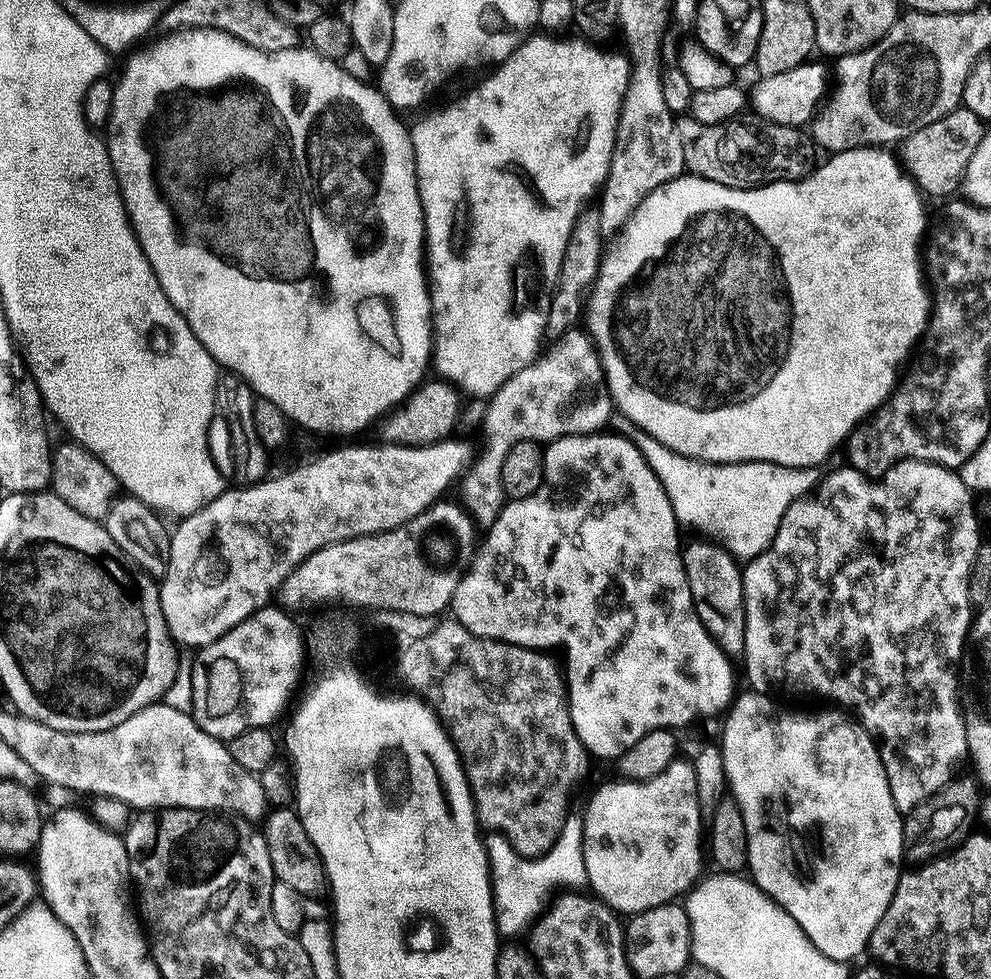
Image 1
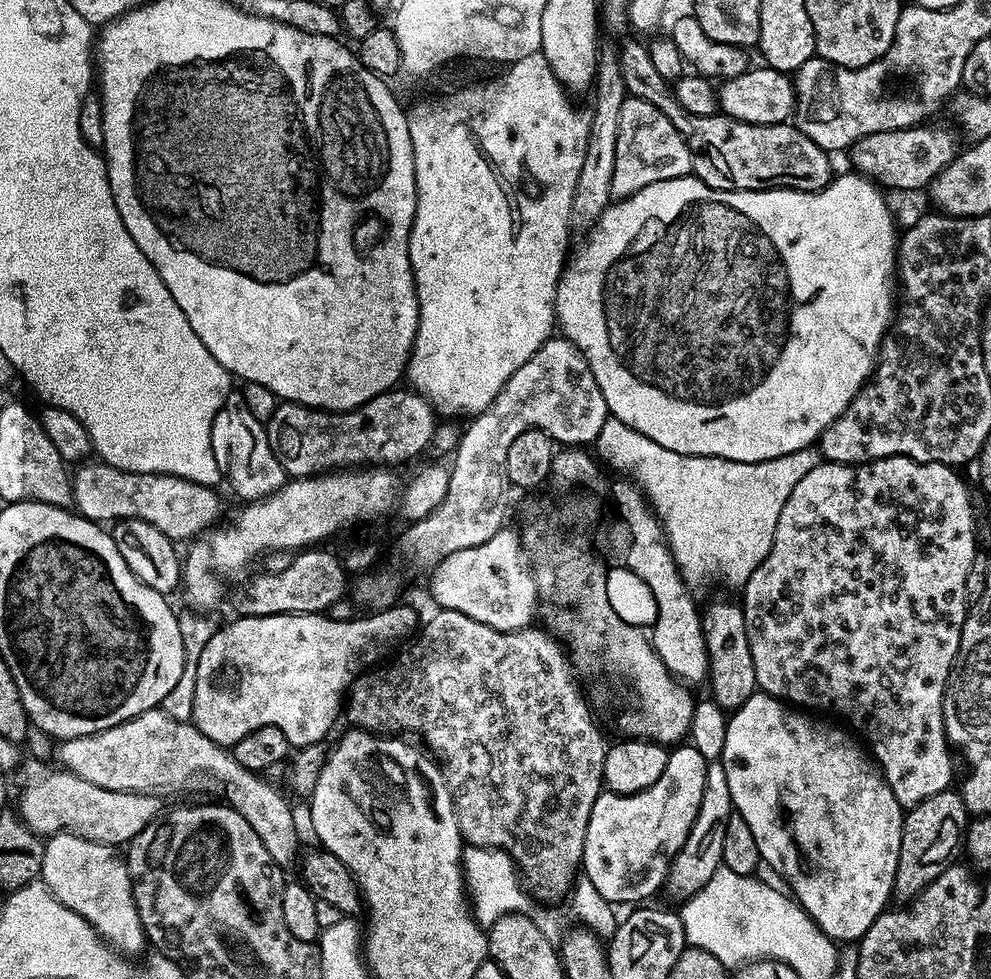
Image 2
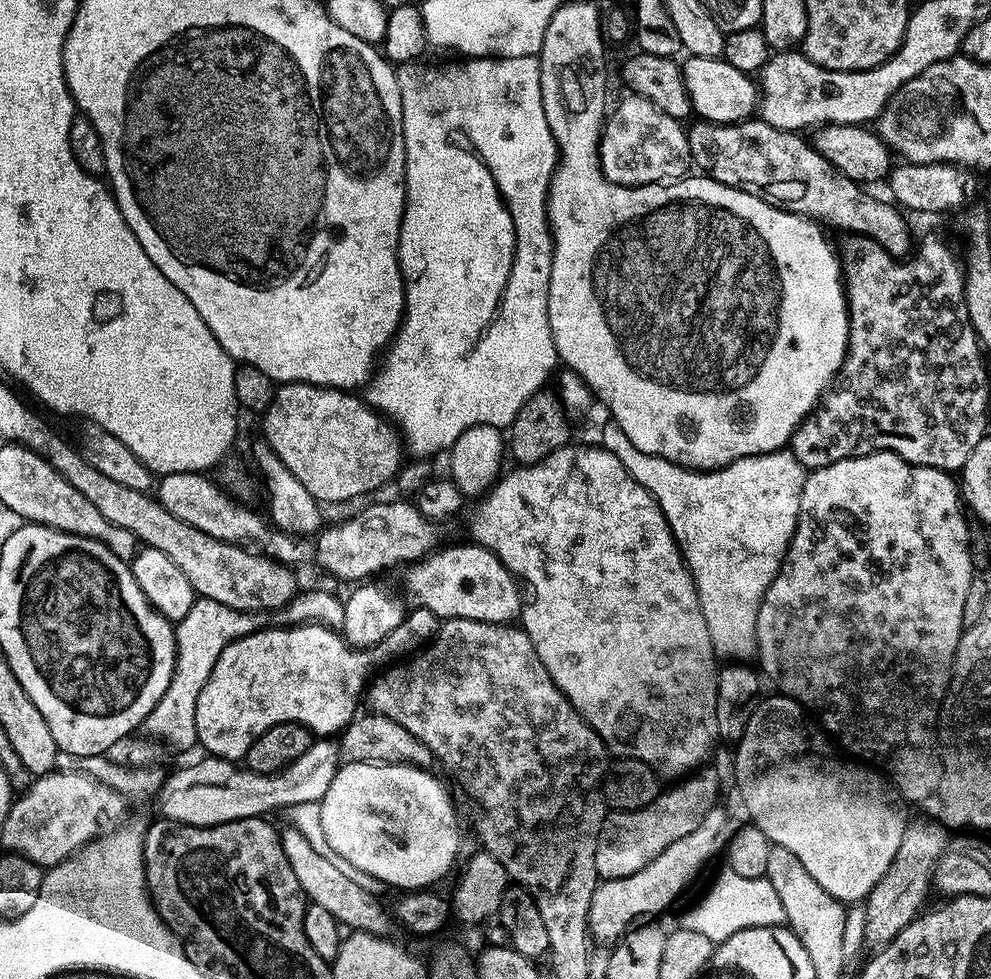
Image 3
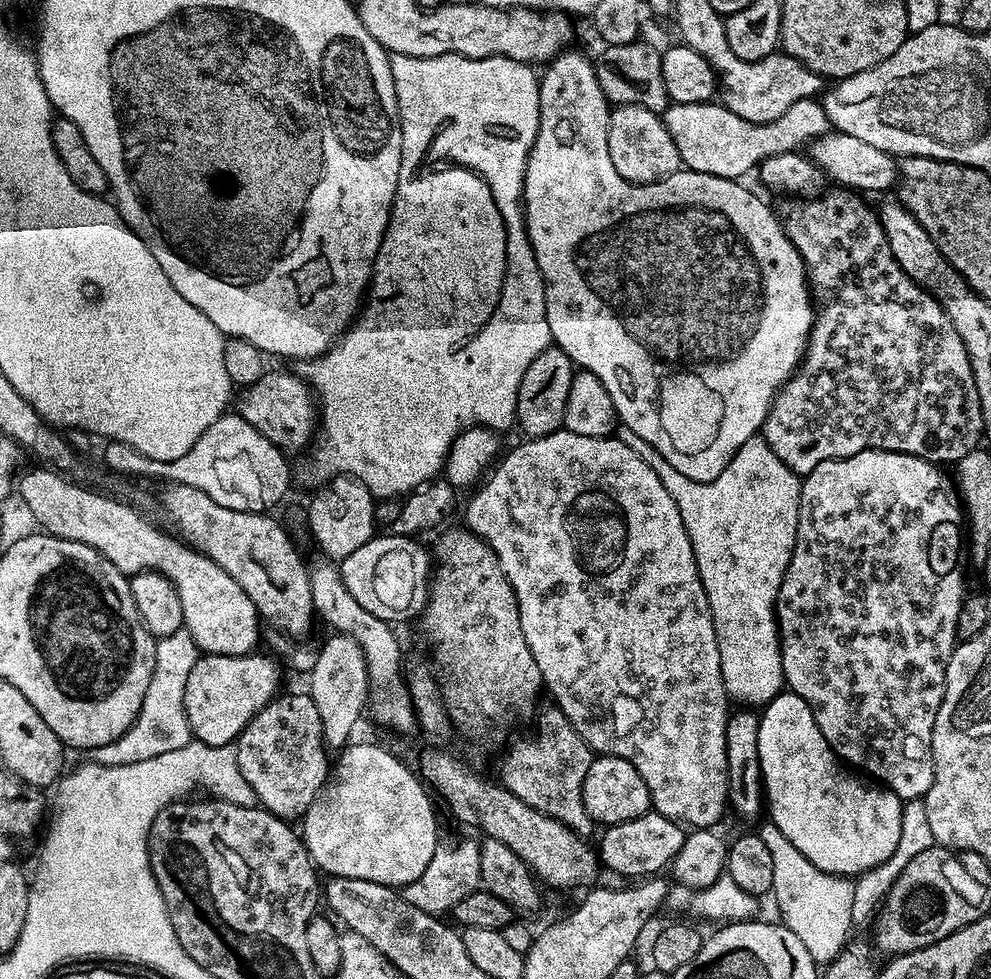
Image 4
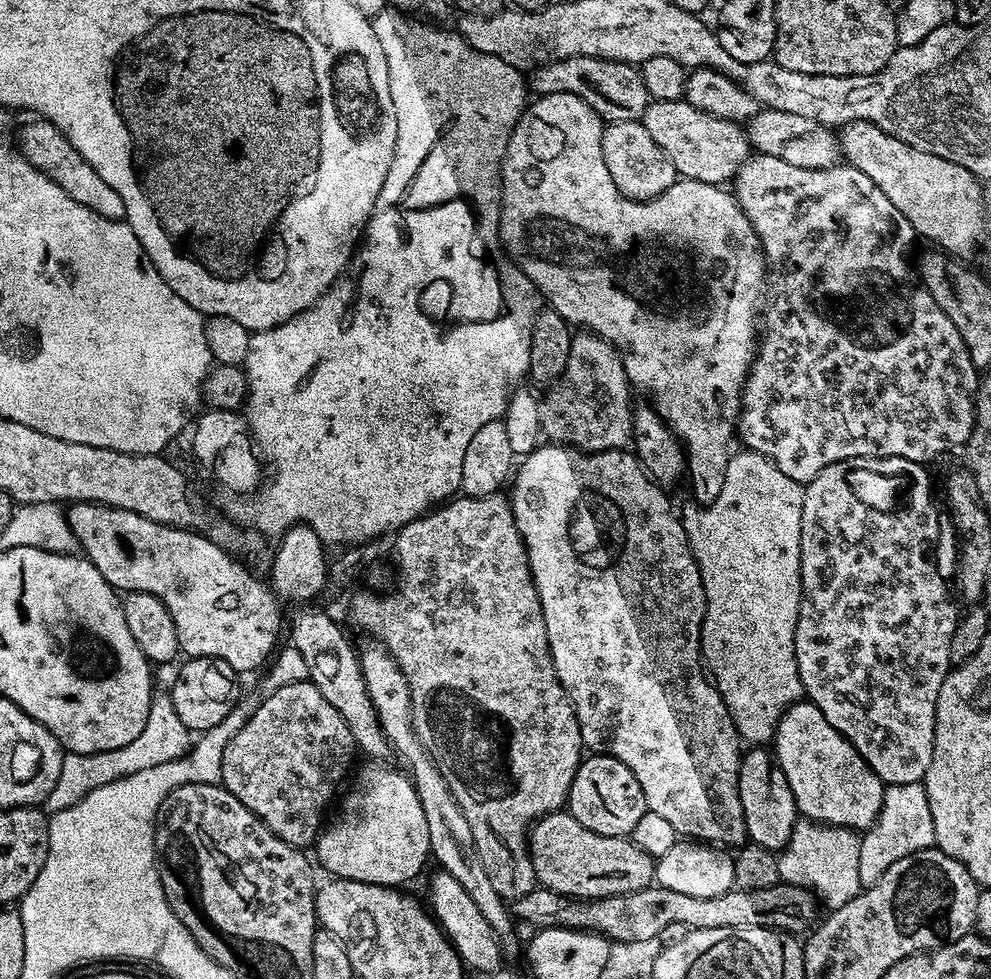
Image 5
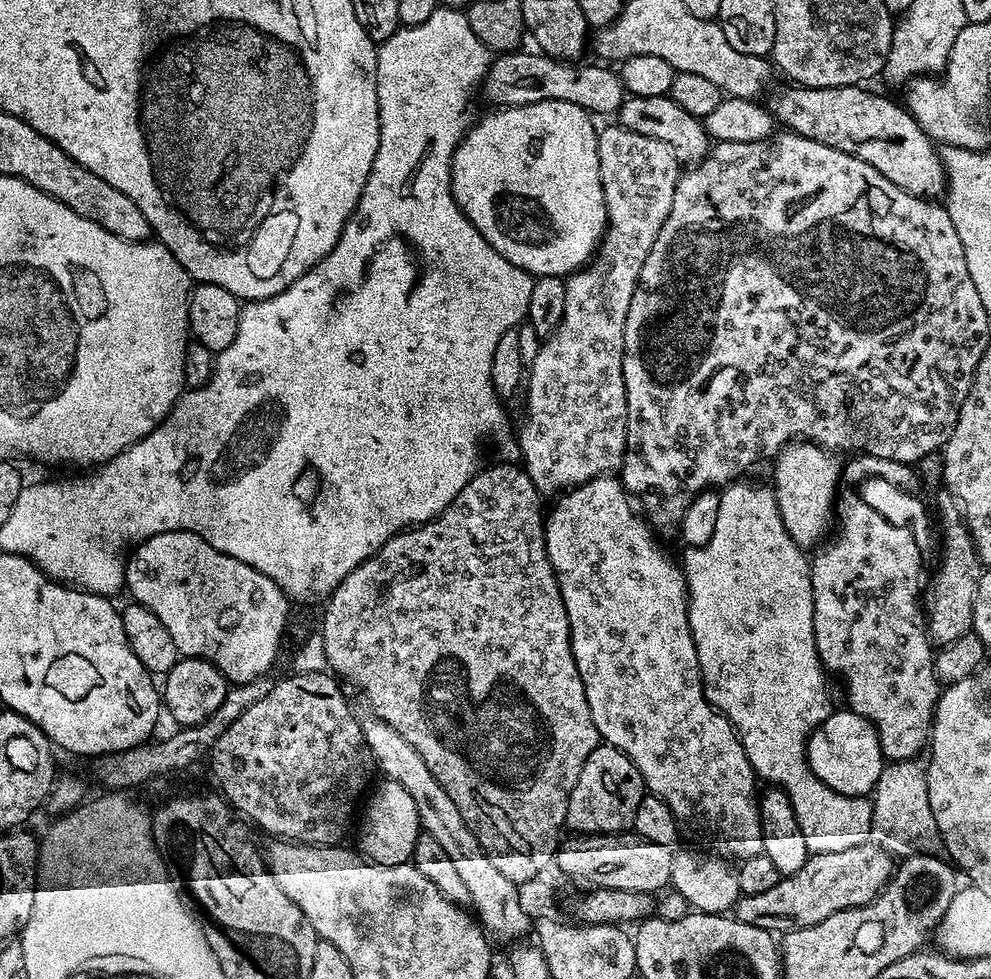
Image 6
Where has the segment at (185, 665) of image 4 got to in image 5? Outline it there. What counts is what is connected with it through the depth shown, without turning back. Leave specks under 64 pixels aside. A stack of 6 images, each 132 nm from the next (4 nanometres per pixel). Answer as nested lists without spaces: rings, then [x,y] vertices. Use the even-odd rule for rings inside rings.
[[[166,692],[155,693],[150,714],[147,715],[146,726],[143,727],[142,734],[138,734],[133,742],[128,742],[126,746],[119,747],[117,750],[98,751],[94,754],[69,751],[65,753],[54,789],[50,790],[50,794],[44,799],[43,811],[51,816],[69,809],[98,786],[109,785],[118,778],[129,777],[130,774],[161,765],[162,762],[177,760],[188,752],[191,745],[192,734],[178,716],[171,695]]]

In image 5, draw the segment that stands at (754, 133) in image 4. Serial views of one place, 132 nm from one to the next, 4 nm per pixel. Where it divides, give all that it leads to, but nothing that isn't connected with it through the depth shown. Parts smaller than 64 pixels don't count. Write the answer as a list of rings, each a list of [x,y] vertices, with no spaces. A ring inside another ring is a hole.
[[[652,100],[646,106],[642,122],[650,130],[650,138],[662,146],[666,158],[674,162],[681,177],[719,184],[735,181],[736,171],[743,166],[750,155],[748,133],[735,120],[714,118],[698,106],[690,106],[688,100]]]

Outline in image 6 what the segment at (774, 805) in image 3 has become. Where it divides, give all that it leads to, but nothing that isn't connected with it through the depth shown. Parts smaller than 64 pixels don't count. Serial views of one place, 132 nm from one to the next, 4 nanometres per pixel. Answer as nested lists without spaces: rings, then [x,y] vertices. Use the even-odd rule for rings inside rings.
[[[850,710],[833,711],[812,731],[808,740],[808,769],[826,786],[843,796],[868,796],[873,791],[886,761],[876,727]]]

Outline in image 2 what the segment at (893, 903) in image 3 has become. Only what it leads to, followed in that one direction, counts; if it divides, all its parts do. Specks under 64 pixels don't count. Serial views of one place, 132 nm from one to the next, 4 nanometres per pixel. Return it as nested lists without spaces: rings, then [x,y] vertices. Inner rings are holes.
[[[949,790],[930,794],[913,808],[907,809],[902,826],[902,842],[898,850],[895,899],[900,902],[913,900],[930,882],[934,882],[952,864],[957,863],[959,854],[966,844],[966,833],[970,828],[970,813],[963,795]]]

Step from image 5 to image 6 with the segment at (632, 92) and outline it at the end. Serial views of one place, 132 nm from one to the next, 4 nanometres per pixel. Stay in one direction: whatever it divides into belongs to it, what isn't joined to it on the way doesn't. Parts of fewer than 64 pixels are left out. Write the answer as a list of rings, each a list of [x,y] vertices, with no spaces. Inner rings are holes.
[[[540,50],[524,51],[501,53],[489,63],[480,92],[492,106],[516,107],[547,100],[565,100],[574,102],[574,106],[582,106],[589,114],[599,117],[598,115],[608,116],[611,112],[612,115],[619,113],[620,107],[624,105],[624,83],[613,69],[612,72],[608,69],[611,67],[600,62],[582,64],[583,62],[573,62],[571,59],[556,59]]]

